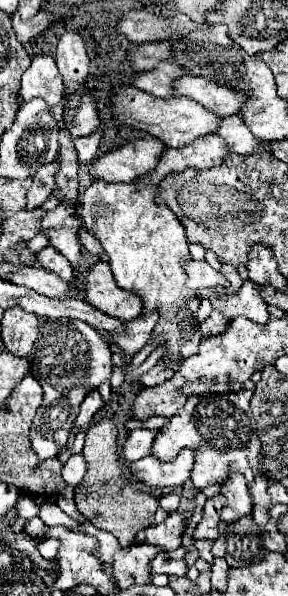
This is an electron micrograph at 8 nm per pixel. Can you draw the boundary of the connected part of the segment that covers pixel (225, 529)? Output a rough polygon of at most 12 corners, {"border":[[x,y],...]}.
{"border":[[252,515],[218,523],[214,557],[230,567],[260,561],[268,551]]}

